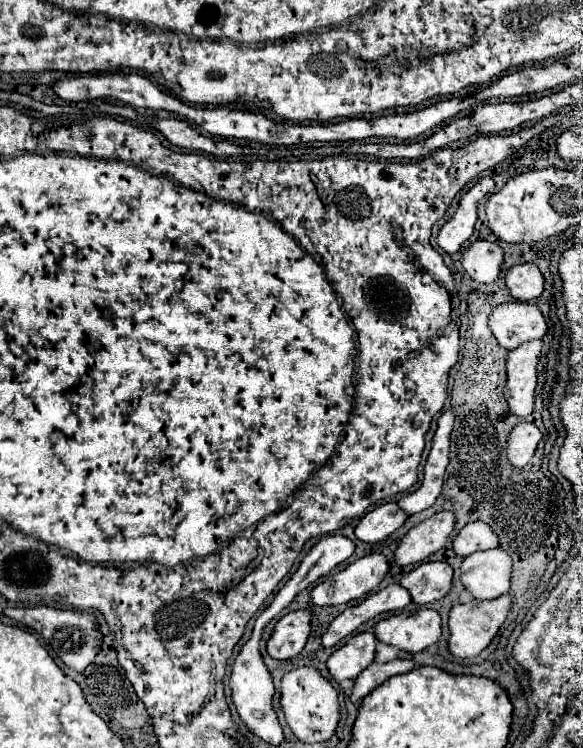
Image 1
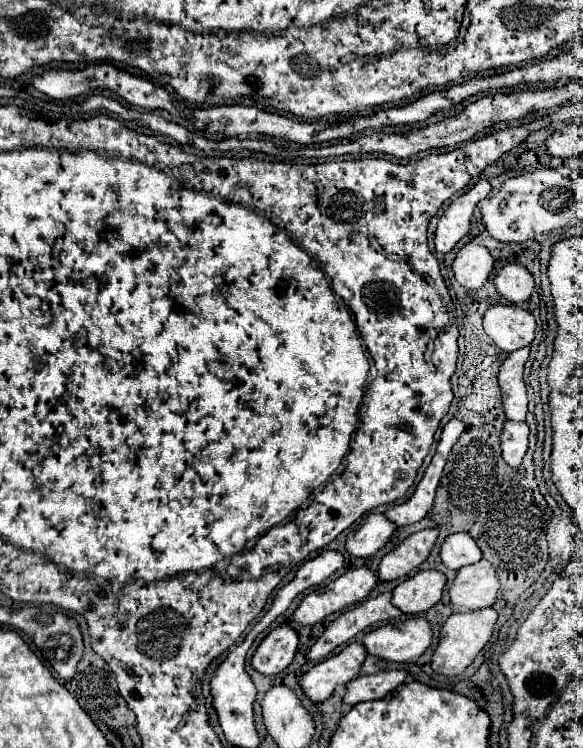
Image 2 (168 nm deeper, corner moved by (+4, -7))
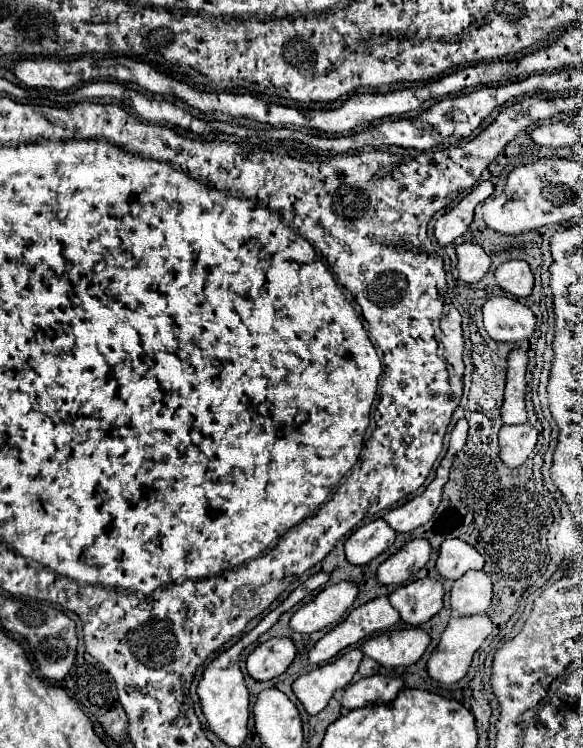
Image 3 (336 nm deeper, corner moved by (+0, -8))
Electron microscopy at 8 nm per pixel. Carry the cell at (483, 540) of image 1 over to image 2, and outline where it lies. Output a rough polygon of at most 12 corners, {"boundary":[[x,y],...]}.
{"boundary":[[468,533],[448,535],[440,559],[458,571],[482,559]]}

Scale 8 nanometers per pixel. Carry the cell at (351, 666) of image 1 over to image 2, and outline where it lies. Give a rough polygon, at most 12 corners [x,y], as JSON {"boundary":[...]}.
{"boundary":[[360,643],[316,663],[300,685],[322,703],[336,685],[346,685],[366,659]]}

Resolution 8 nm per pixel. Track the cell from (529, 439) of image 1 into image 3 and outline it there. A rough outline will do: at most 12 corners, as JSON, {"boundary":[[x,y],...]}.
{"boundary":[[532,424],[502,426],[500,458],[520,466],[534,450]]}

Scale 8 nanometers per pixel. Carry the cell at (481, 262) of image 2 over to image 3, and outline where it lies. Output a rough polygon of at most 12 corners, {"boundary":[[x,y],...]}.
{"boundary":[[478,244],[456,246],[458,274],[476,284],[490,268]]}

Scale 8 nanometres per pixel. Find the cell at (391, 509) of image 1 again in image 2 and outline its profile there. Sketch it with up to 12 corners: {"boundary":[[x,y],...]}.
{"boundary":[[382,513],[364,517],[346,537],[352,557],[372,557],[396,531]]}

